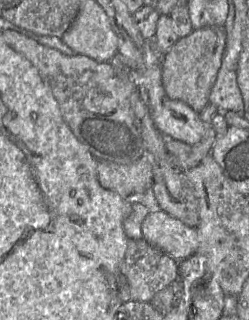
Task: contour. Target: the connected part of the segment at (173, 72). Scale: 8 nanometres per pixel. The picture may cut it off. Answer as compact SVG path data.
M216 25L193 29L187 36L180 38L162 58L162 84L166 97L183 101L200 113L209 104L210 92L222 65L225 43L225 27Z

